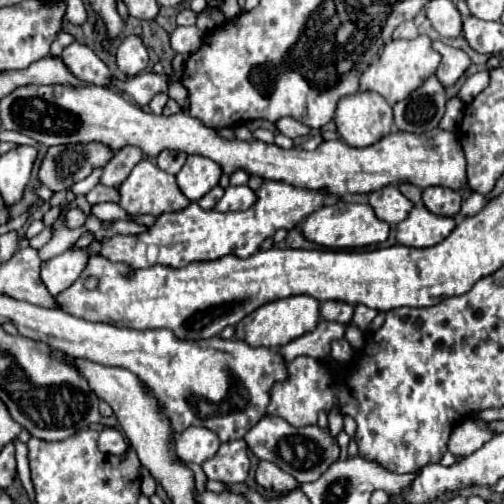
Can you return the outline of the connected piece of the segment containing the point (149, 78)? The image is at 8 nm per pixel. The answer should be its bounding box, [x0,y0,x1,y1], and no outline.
[114,71,168,109]

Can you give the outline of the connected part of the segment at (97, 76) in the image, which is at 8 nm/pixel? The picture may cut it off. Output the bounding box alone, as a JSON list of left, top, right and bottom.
[60,43,112,87]

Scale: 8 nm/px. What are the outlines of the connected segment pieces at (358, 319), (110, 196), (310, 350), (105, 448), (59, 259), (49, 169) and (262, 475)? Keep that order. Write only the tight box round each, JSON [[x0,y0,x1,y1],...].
[[352,305,376,331],[86,185,118,205],[280,321,346,363],[98,427,128,455],[40,247,90,295],[38,143,114,191],[256,461,298,495]]

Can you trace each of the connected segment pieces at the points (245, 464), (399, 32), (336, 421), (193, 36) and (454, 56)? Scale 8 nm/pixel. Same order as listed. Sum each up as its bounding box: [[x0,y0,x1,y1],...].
[[202,439,250,483],[394,21,420,39],[328,407,342,437],[170,25,204,57],[434,41,472,87]]

